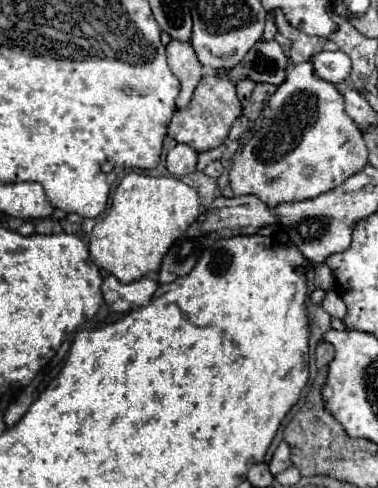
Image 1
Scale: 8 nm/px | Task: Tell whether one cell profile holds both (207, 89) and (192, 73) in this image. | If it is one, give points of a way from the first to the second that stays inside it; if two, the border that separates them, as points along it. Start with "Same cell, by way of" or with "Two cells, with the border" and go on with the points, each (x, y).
Two cells, with the border (177, 108), (185, 109), (190, 104), (194, 91), (198, 86), (198, 83), (200, 83), (202, 77), (205, 76), (207, 72)

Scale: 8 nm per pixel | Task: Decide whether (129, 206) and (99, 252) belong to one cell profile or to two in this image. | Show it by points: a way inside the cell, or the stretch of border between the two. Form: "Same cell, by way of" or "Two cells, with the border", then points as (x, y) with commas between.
Same cell, by way of (115, 229), (94, 237)

